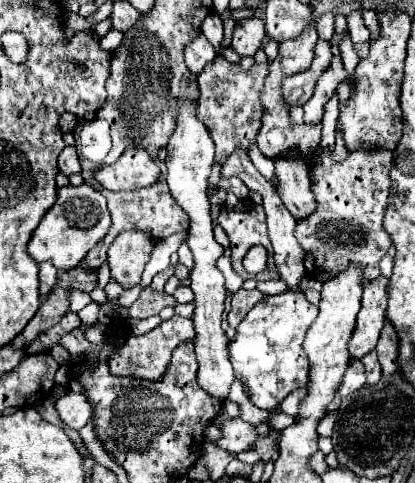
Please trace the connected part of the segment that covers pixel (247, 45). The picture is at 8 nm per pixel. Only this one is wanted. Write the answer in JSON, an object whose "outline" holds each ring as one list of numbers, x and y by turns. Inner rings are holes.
{"outline":[[246,18,246,20,238,20,234,34,232,34,232,48,240,54,240,58,246,56,254,56,256,50,262,46,262,38,264,38,266,30,260,18]]}

